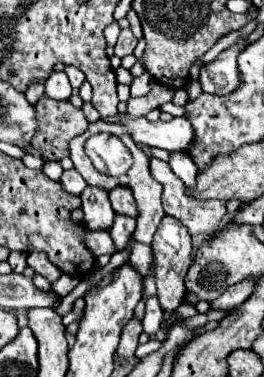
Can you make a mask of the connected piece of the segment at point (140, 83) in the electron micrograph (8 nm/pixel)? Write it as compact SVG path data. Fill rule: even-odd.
M143 73L141 77L133 79L133 83L131 83L131 97L139 97L139 95L149 93L151 85L153 85L153 79L149 79L149 75Z

